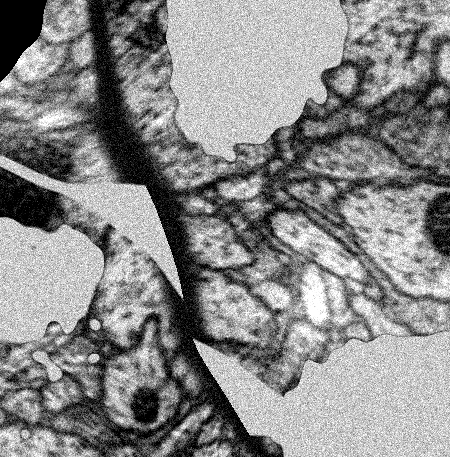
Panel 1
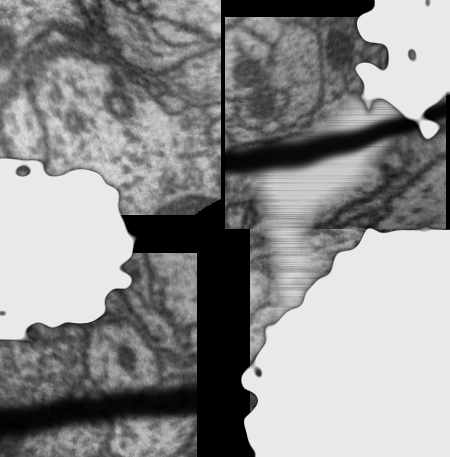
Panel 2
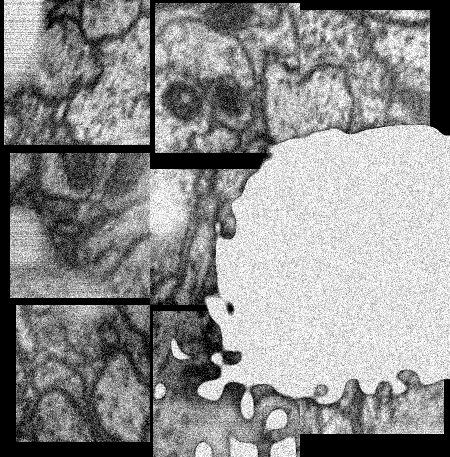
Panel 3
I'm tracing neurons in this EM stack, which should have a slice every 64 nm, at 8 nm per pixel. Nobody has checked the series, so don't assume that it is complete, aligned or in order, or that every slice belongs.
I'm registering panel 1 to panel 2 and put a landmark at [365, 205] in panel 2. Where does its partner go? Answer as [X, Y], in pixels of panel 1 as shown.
[337, 234]

